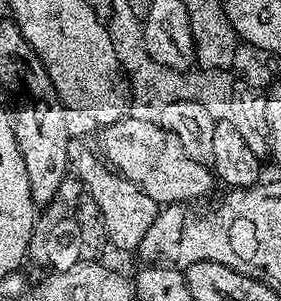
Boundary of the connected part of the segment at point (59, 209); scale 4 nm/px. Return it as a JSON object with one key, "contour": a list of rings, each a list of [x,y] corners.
{"contour":[[[66,175],[64,182],[60,182],[60,190],[56,190],[54,201],[45,205],[34,221],[29,259],[34,259],[45,270],[63,272],[77,264],[95,263],[105,248],[108,248],[108,241],[100,206],[96,206],[80,177]]]}

